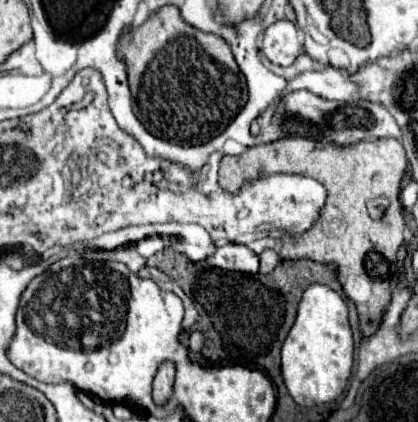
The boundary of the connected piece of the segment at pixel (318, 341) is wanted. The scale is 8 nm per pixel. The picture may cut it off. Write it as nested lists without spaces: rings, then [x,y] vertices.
[[[311,284],[299,302],[295,324],[281,348],[281,374],[291,398],[299,406],[333,402],[347,386],[353,368],[353,332],[347,320],[347,306],[341,296],[323,286]]]

